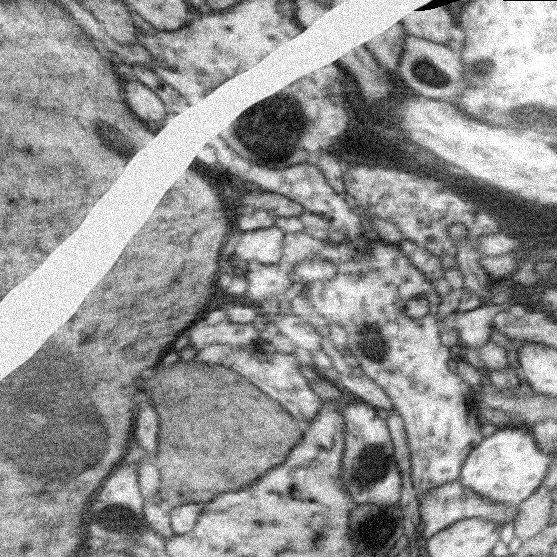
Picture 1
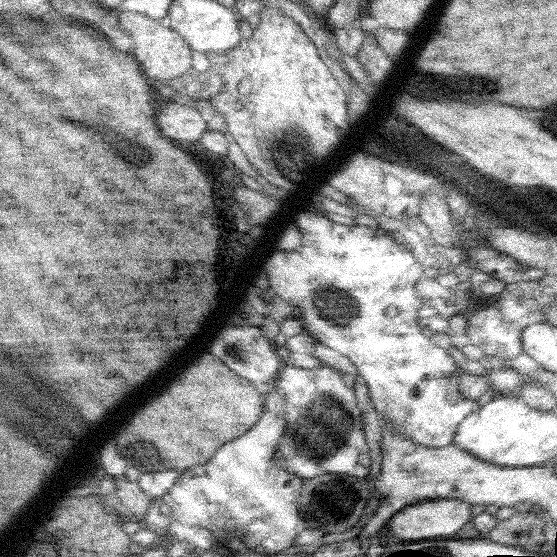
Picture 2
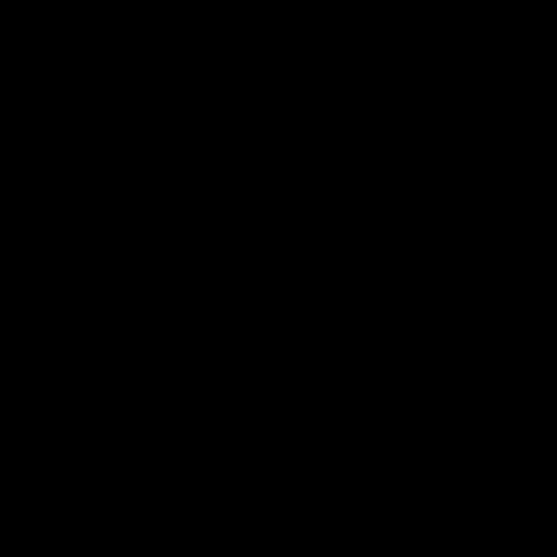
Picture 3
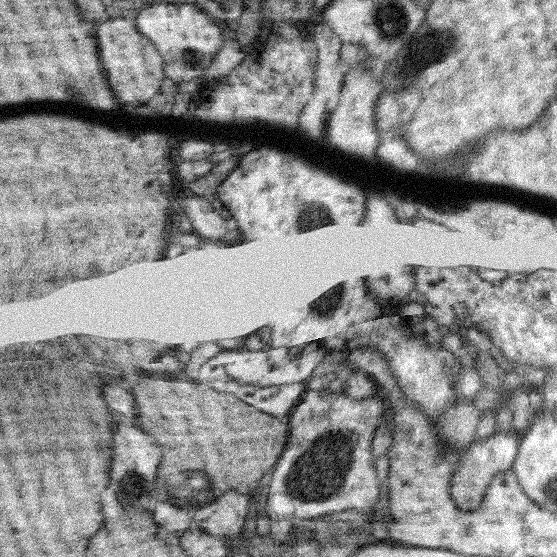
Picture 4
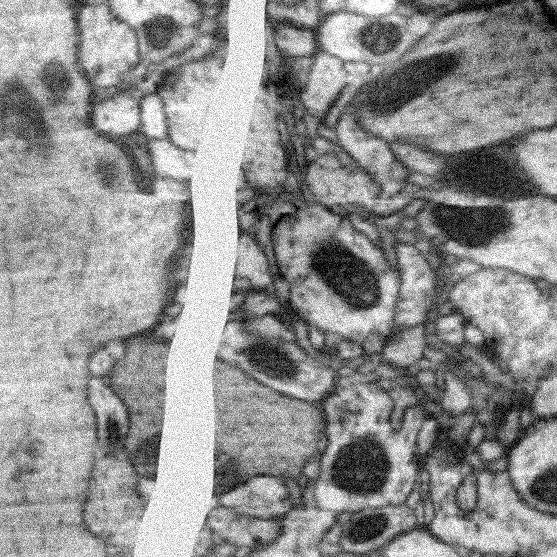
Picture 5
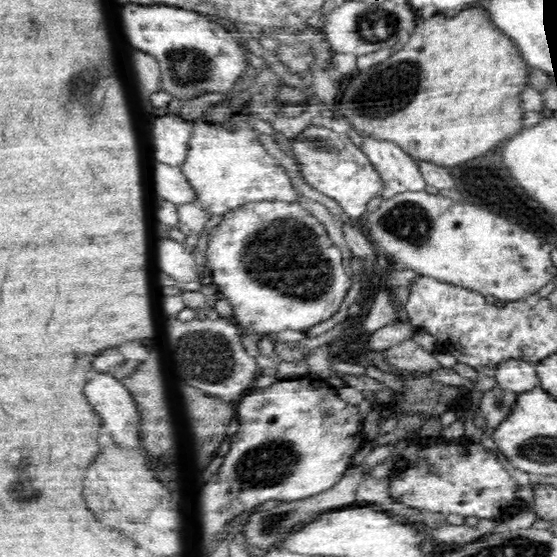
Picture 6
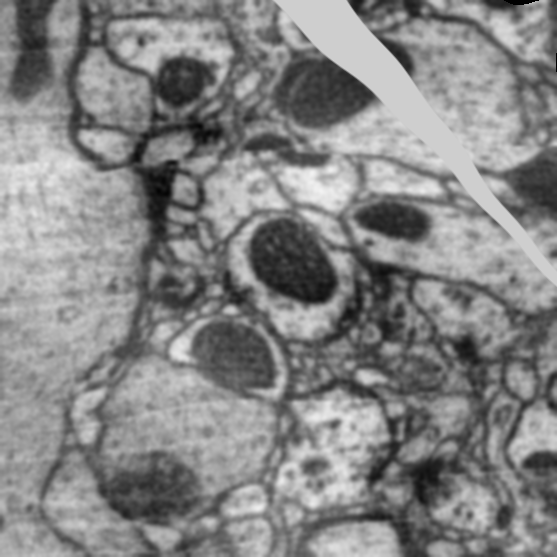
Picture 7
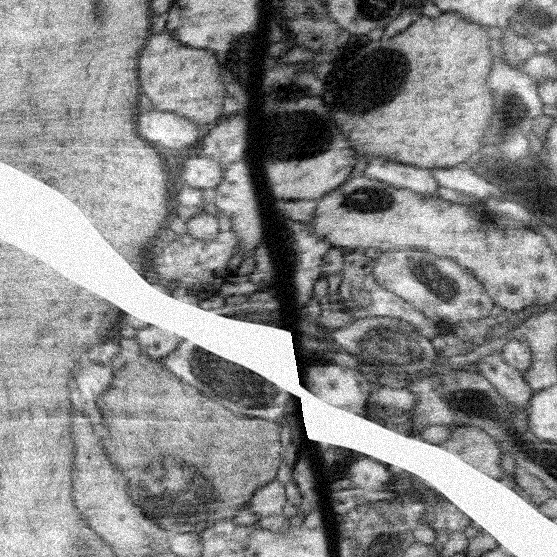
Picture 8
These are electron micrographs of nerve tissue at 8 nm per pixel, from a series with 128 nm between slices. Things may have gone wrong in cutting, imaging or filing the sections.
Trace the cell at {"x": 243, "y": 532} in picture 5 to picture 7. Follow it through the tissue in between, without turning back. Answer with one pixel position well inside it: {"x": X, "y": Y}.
{"x": 253, "y": 540}

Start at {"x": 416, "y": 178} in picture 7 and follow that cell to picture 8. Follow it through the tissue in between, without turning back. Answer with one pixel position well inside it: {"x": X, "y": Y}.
{"x": 417, "y": 179}

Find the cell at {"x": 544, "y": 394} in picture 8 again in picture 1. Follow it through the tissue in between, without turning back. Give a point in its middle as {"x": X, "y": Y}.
{"x": 508, "y": 467}

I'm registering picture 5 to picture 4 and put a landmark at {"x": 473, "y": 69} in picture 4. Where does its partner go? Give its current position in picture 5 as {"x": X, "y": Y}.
{"x": 493, "y": 83}

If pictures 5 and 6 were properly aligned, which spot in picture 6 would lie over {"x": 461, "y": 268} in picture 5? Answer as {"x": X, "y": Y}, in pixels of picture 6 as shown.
{"x": 417, "y": 276}

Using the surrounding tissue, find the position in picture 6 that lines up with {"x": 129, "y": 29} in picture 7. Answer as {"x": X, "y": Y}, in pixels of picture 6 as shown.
{"x": 138, "y": 17}

